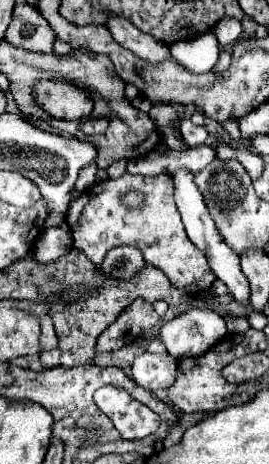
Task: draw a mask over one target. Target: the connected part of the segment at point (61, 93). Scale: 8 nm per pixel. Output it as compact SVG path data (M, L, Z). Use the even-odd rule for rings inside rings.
M37 80L33 102L55 120L83 120L93 110L93 98L87 90L61 80Z

